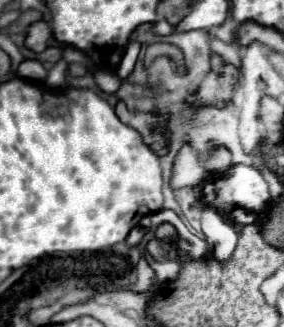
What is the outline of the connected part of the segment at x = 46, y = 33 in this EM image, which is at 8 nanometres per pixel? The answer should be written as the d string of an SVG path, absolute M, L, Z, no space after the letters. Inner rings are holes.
M39 20L39 22L29 26L27 38L25 38L25 48L33 50L33 52L43 52L47 48L47 44L49 44L49 36L51 36L49 24Z

